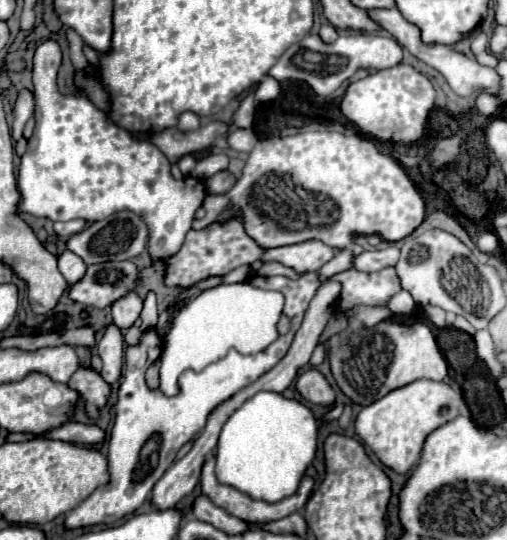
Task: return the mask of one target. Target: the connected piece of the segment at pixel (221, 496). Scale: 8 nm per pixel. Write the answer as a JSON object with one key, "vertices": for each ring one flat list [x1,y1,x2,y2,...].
{"vertices":[[209,456,209,458,205,460,203,472,201,472,201,492,203,492,215,506,223,508,225,512,233,514,235,518,241,518,241,520,253,522,253,524,273,522,273,520,277,520,277,518,285,518,285,516,289,516,289,514,293,514,293,512,299,512,299,510,305,506,311,490,313,490,313,478,305,476,305,478,301,480,299,490,297,490,293,496,289,496,289,498,285,498,285,500,281,500,281,502,277,502,277,504,267,504,267,502,263,502,263,500,253,500,253,498,249,498,247,494,243,494,243,492,239,492,239,490,235,490,235,488,231,488,231,486,219,484,217,478,215,478,215,456]]}

